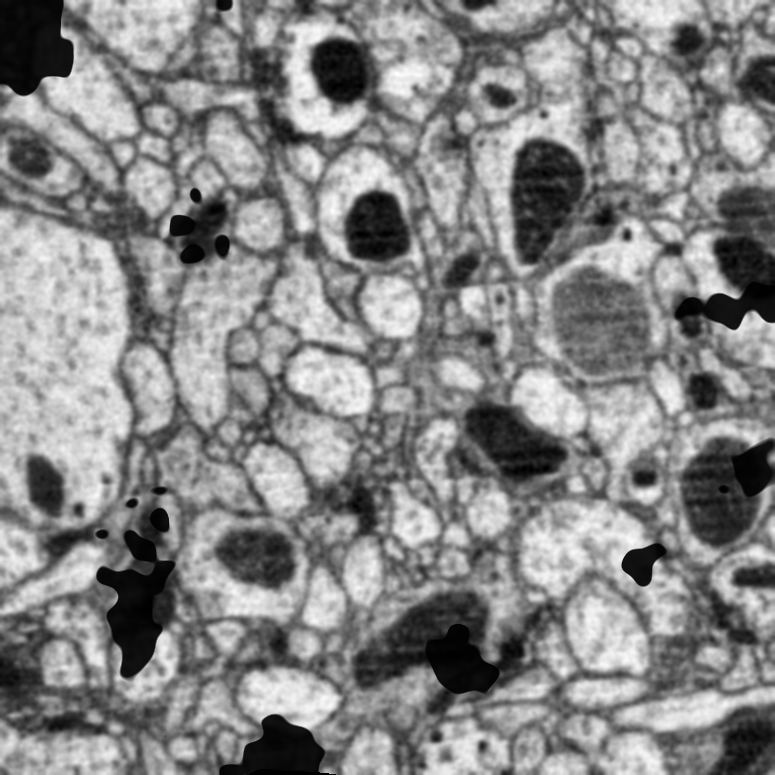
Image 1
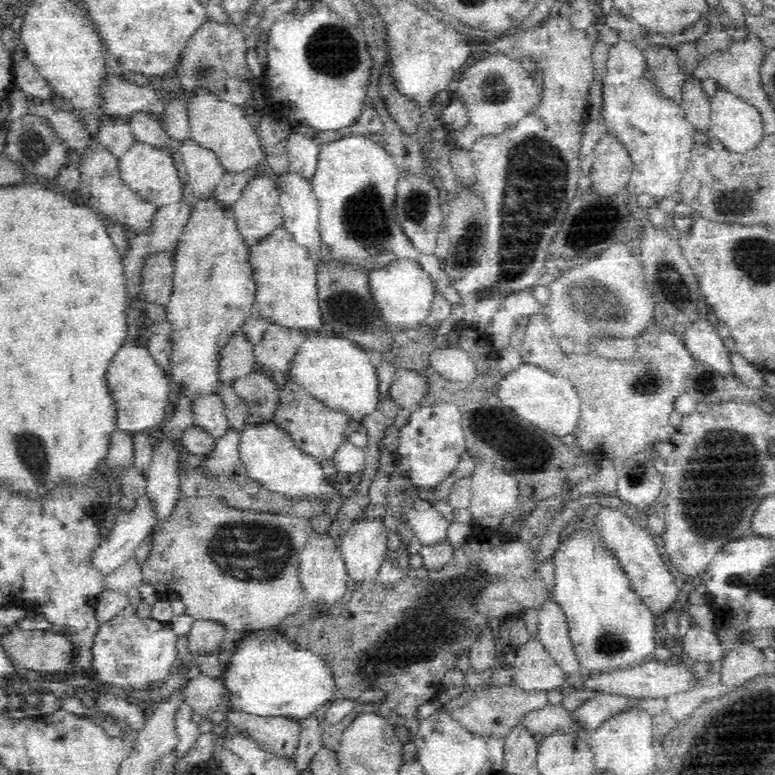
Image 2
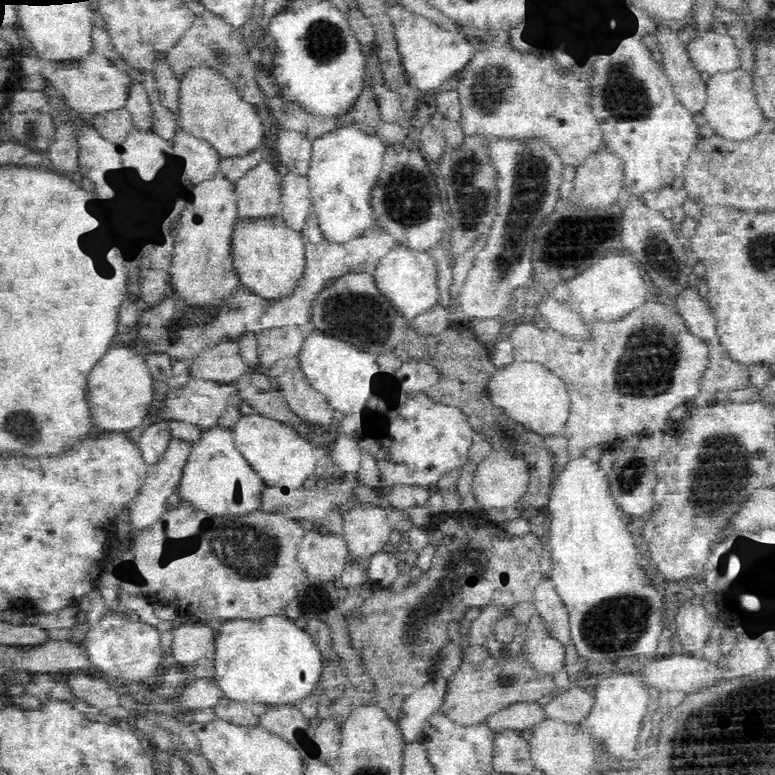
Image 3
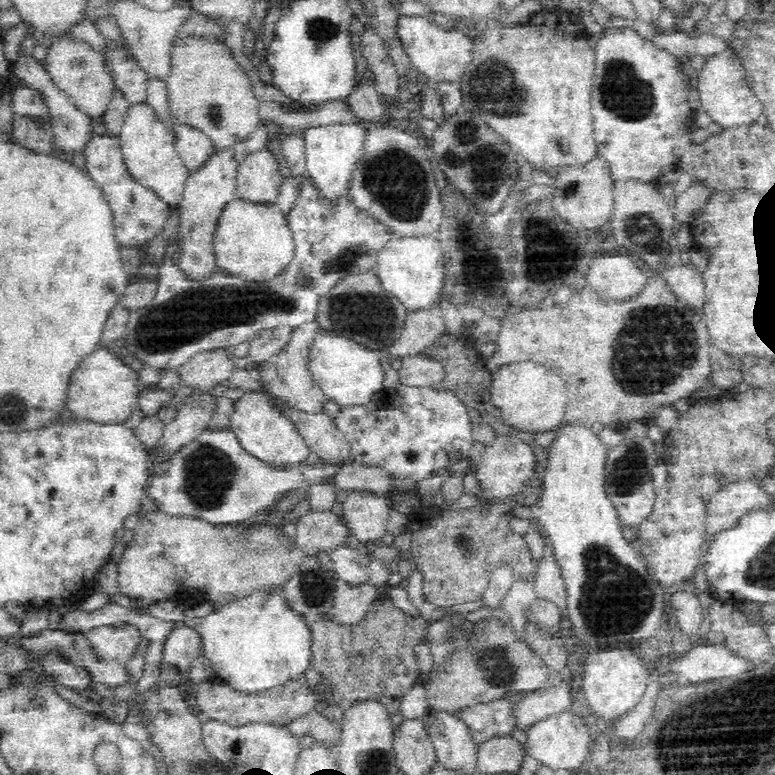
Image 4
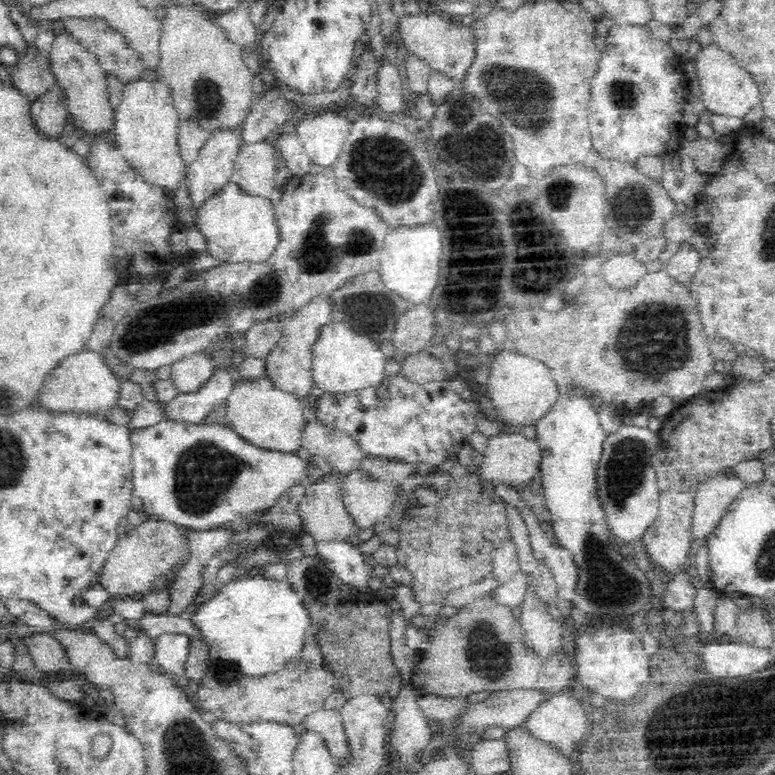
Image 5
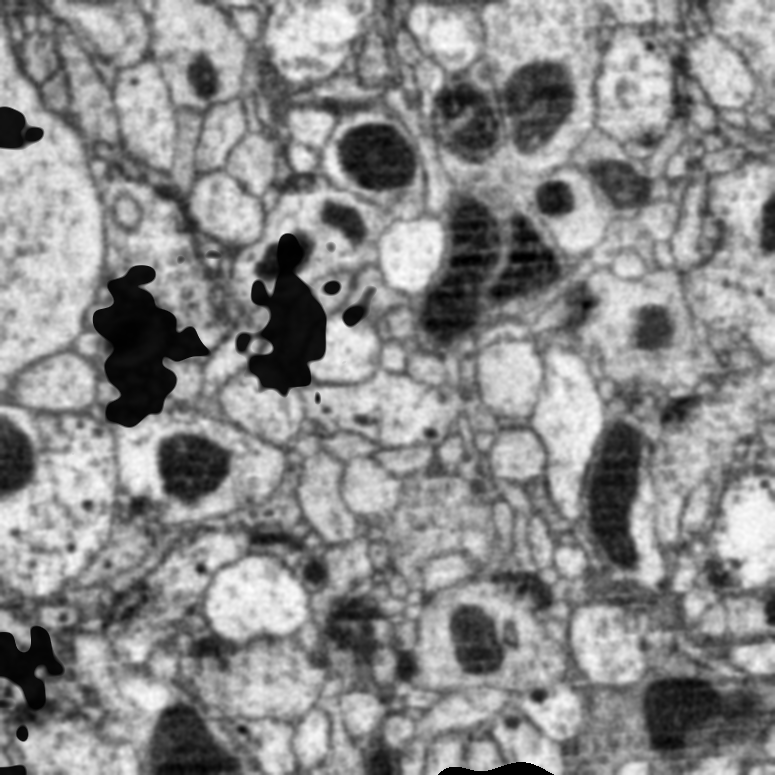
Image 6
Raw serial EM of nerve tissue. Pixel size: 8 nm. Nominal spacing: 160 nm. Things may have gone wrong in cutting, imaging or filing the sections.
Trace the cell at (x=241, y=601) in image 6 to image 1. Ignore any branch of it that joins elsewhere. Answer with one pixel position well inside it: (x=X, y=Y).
(x=277, y=694)

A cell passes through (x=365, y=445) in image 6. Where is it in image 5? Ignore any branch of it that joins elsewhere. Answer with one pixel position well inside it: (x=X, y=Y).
(x=342, y=453)

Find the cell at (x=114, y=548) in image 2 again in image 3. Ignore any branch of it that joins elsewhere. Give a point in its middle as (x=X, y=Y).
(x=162, y=478)

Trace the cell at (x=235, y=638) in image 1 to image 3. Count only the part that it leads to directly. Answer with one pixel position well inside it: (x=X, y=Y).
(x=191, y=642)

